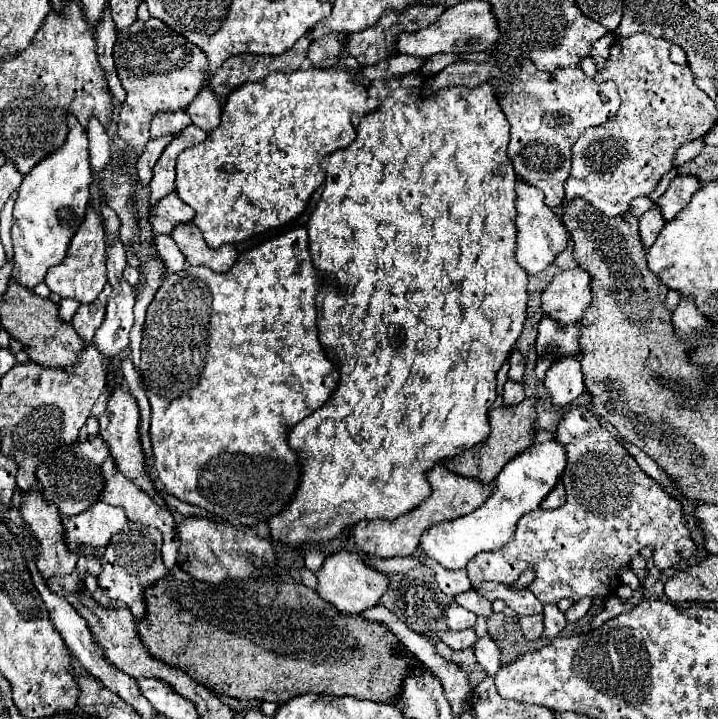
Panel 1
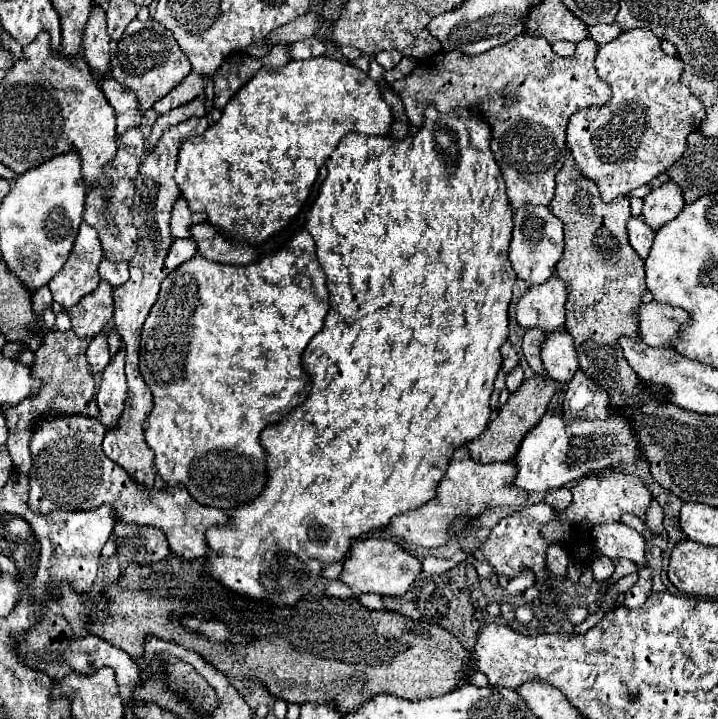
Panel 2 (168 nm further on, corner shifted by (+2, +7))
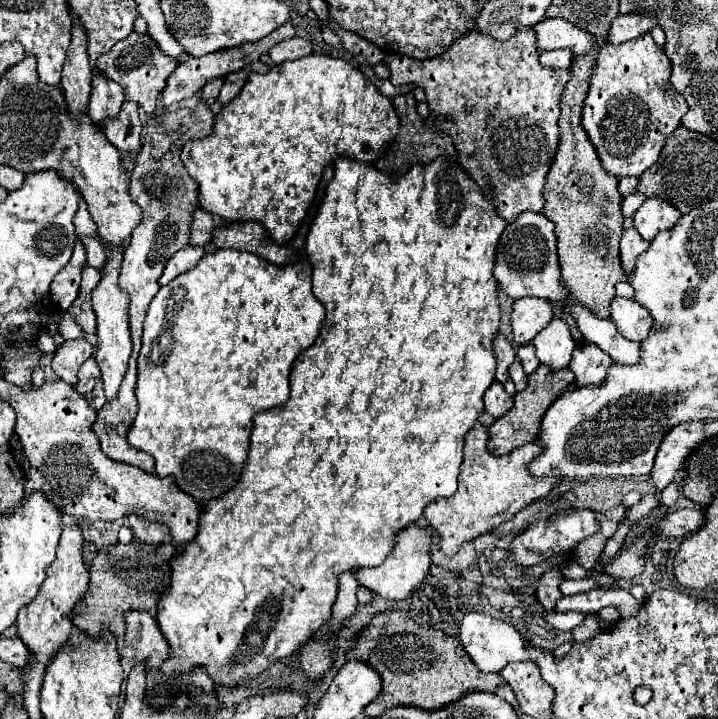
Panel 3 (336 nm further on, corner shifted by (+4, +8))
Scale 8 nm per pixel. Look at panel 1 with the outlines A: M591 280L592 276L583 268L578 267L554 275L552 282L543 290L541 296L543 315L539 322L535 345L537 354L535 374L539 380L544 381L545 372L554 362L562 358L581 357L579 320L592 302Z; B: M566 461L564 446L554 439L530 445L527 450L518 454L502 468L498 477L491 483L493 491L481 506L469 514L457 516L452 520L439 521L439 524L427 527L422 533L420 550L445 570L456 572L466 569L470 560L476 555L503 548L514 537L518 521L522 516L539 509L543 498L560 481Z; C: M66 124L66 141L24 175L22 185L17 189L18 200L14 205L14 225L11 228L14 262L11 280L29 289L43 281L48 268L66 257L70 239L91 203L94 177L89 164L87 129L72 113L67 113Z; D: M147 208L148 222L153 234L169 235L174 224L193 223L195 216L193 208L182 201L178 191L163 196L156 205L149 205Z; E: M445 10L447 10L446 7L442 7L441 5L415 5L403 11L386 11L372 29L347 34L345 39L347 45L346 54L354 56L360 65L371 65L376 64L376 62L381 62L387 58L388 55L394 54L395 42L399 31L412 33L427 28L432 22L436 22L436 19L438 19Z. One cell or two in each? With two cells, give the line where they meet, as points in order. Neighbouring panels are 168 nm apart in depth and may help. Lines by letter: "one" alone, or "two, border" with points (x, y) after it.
A: two, border (543, 315), (547, 314), (561, 323), (578, 321)
B: one
C: one
D: one
E: one

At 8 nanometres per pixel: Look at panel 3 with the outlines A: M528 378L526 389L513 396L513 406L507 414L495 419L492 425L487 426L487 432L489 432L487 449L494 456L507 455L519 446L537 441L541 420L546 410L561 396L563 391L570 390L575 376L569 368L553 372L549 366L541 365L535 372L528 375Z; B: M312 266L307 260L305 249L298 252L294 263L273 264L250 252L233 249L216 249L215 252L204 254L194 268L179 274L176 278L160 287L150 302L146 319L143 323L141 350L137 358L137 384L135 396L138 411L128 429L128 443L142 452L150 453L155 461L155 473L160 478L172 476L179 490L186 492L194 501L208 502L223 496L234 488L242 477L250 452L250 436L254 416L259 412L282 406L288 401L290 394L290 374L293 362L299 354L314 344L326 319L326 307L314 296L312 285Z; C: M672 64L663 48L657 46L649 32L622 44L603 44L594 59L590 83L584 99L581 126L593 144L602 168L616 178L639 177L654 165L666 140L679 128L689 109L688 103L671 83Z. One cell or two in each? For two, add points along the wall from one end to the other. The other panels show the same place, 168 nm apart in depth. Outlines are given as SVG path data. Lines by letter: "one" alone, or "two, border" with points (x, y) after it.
A: one
B: one
C: one

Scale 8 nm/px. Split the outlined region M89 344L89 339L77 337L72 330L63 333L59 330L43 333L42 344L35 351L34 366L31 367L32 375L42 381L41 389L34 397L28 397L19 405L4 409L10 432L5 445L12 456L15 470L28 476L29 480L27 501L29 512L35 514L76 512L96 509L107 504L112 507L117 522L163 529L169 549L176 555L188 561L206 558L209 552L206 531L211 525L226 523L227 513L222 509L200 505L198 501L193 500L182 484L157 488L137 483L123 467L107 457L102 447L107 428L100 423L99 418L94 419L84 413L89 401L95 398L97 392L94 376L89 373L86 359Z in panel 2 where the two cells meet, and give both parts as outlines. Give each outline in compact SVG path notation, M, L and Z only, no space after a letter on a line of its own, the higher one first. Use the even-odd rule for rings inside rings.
M59 330L43 333L42 344L35 351L34 366L31 367L32 375L42 381L41 389L34 397L28 397L19 405L4 409L10 432L5 445L12 456L15 470L22 475L29 475L32 468L29 445L34 424L48 416L84 413L89 401L95 398L97 387L94 383L94 376L89 373L86 359L89 344L89 339L77 337L72 330L63 333Z
M85 413L73 415L48 416L34 424L29 449L31 451L31 465L28 480L28 510L35 514L47 514L56 511L76 512L96 509L104 504L110 505L117 522L142 526L154 526L164 530L169 549L176 555L187 559L200 559L208 556L208 544L206 531L211 525L224 524L227 521L227 513L222 509L200 505L193 500L184 485L144 486L137 483L128 472L117 463L110 460L103 451L102 443L107 433L105 425L99 418L88 417Z

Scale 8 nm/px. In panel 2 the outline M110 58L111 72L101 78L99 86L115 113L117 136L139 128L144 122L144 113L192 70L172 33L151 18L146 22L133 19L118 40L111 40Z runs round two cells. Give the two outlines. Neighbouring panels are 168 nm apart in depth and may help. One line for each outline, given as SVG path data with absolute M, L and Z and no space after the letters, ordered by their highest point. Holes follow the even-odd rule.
M151 18L146 22L133 19L118 40L111 40L110 58L110 74L124 88L131 89L131 91L138 94L139 109L143 113L153 108L156 101L159 101L167 93L170 93L170 90L174 89L180 81L183 81L184 77L192 70L191 64L188 62L188 57L180 52L180 46L177 45L172 33L168 32L160 23Z
M107 74L99 81L99 86L106 96L109 105L115 113L117 136L122 136L128 130L139 128L144 122L144 113L139 109L138 94L124 88Z

